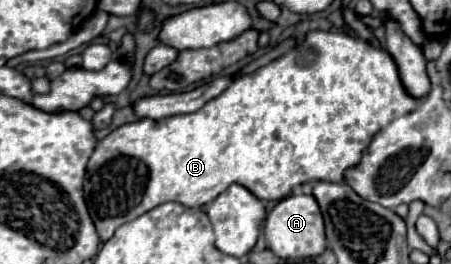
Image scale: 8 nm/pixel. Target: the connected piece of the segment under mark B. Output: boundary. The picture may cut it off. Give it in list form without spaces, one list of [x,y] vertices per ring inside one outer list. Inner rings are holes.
[[[311,31],[305,39],[303,45],[291,49],[289,53],[281,55],[279,59],[271,61],[265,67],[259,67],[257,71],[243,75],[239,79],[235,79],[231,83],[229,89],[225,89],[219,97],[211,99],[209,103],[205,103],[197,113],[189,113],[189,115],[173,115],[173,117],[165,117],[159,121],[153,119],[139,119],[135,123],[127,123],[117,127],[115,131],[111,131],[103,141],[97,143],[89,163],[87,163],[87,177],[85,177],[85,203],[89,207],[91,219],[97,227],[97,233],[101,237],[101,241],[109,239],[113,235],[113,231],[117,227],[121,227],[123,223],[129,223],[133,219],[137,219],[139,215],[151,211],[153,207],[167,203],[167,201],[179,201],[185,207],[201,207],[211,203],[219,193],[223,193],[231,183],[239,183],[243,187],[247,187],[255,197],[265,199],[265,201],[279,201],[283,197],[287,197],[291,193],[291,189],[295,185],[301,183],[309,183],[309,181],[333,181],[333,183],[345,183],[345,171],[355,167],[361,157],[363,151],[369,147],[371,139],[385,129],[393,119],[407,115],[409,111],[413,111],[419,105],[419,99],[411,97],[397,73],[397,65],[393,65],[393,57],[381,49],[375,47],[371,41],[359,39],[359,37],[351,37],[347,33],[331,33],[331,31]]]

